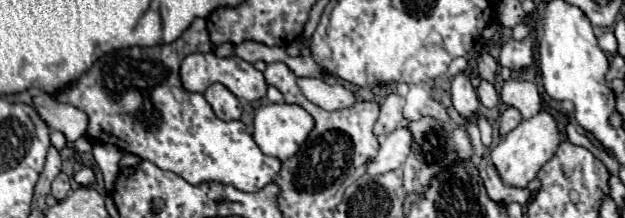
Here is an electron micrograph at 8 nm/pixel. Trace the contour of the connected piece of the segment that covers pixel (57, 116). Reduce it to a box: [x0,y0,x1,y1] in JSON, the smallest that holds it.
[32,93,88,141]

